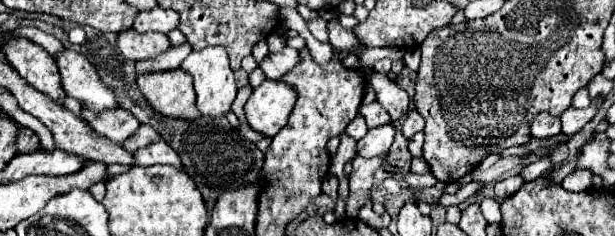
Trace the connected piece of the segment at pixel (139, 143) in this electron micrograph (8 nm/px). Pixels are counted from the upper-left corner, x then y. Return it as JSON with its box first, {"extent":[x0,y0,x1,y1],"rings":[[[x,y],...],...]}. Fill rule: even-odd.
{"extent":[122,125,160,151],"rings":[[[140,125],[138,129],[136,129],[136,133],[132,135],[132,137],[128,137],[122,145],[124,145],[124,149],[128,149],[128,151],[136,151],[136,149],[140,149],[140,147],[144,147],[144,145],[150,145],[152,141],[156,141],[156,139],[160,139],[160,135],[150,127],[150,125]]]}

